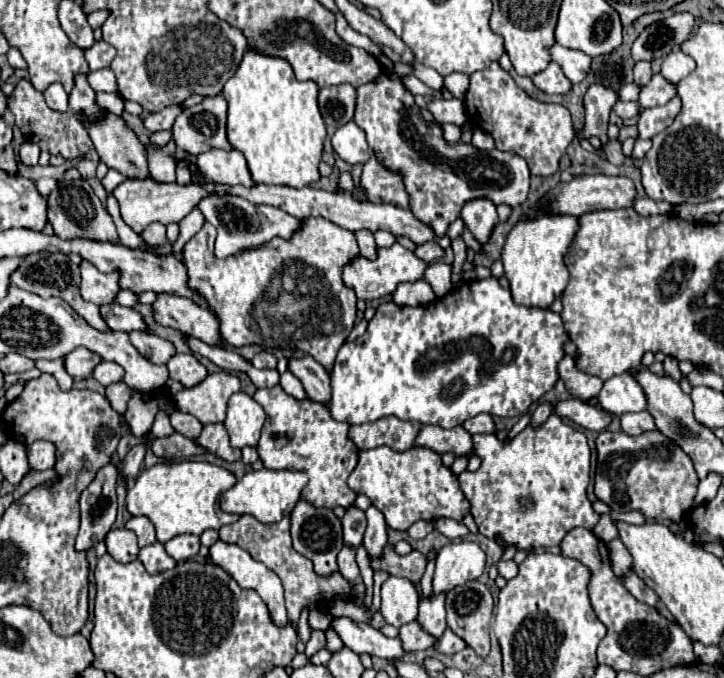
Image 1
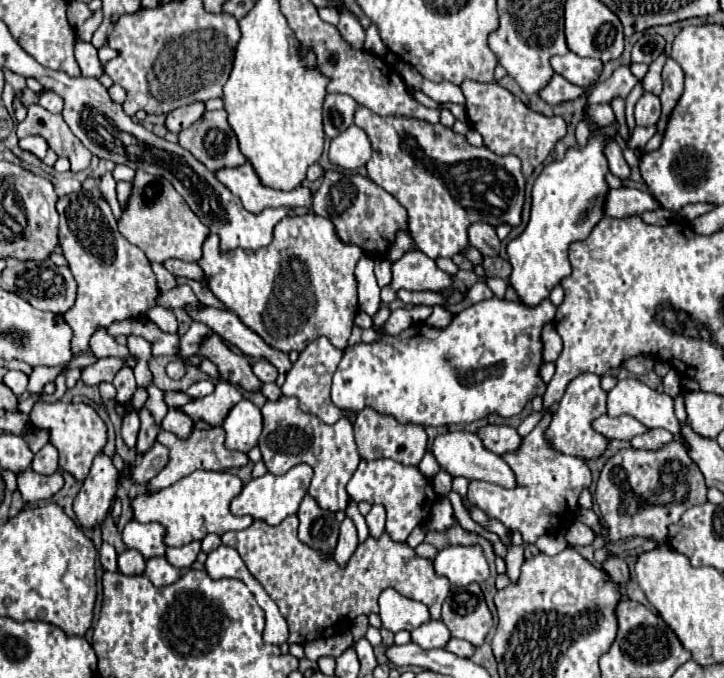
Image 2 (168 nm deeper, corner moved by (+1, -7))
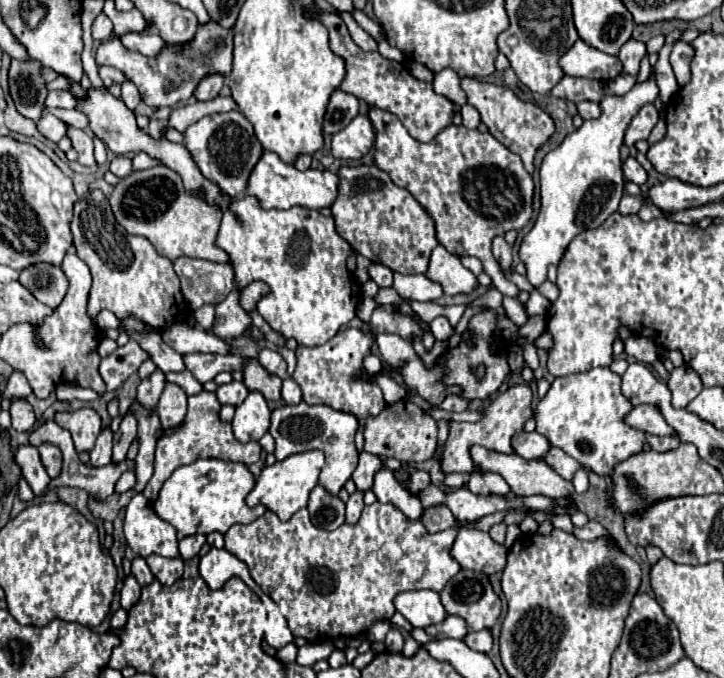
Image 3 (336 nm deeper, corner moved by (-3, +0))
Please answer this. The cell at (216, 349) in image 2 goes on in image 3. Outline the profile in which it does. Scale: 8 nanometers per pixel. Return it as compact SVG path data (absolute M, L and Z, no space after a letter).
M252 360L252 366L248 366L248 370L244 370L244 384L248 390L258 390L264 394L266 400L274 400L278 402L280 396L280 388L282 388L282 380L270 372L266 372L258 360Z

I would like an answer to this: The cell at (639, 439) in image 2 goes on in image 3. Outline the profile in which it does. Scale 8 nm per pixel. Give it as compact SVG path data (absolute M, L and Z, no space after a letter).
M648 434L648 436L646 436L646 442L648 442L648 444L650 444L650 448L652 448L652 450L656 450L656 452L668 452L668 450L674 450L674 448L680 444L680 440L678 440L678 438L652 436L652 434Z

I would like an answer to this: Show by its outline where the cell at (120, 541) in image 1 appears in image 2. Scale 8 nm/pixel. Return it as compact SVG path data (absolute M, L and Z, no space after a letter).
M126 549L118 555L118 571L124 575L144 573L144 557L136 549Z

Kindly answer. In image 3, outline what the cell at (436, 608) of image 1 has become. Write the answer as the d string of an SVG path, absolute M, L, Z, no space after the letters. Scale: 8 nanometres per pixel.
M374 502L364 506L364 512L356 524L342 524L332 532L316 528L310 522L308 510L304 508L298 510L288 522L282 522L274 512L268 510L250 524L232 526L224 538L226 550L248 566L254 582L280 606L294 636L302 636L308 642L330 642L340 638L356 638L366 634L378 620L390 620L396 612L394 596L400 592L422 588L440 592L446 582L460 572L460 564L450 554L456 534L456 528L430 534L420 520L410 520L394 506Z

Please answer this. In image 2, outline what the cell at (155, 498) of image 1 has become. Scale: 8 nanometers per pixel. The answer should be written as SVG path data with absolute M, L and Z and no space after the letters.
M194 471L178 483L156 493L142 493L132 499L132 517L140 523L156 521L166 529L164 543L180 547L204 539L208 533L222 535L226 531L242 531L254 519L236 517L230 513L230 501L242 491L242 481L226 471Z

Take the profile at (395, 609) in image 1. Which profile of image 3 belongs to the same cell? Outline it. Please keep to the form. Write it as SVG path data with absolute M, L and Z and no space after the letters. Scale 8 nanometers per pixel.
M414 590L402 592L394 598L396 610L416 628L426 628L440 624L446 618L446 610L434 590Z

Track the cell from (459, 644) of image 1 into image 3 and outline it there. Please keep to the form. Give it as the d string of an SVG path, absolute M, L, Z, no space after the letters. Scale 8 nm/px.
M486 628L486 630L480 630L480 632L470 632L464 642L476 650L476 652L484 652L488 654L492 650L492 632Z

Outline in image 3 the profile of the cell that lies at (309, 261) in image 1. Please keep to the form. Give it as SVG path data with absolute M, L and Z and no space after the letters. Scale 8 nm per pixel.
M256 196L236 198L224 210L216 244L232 258L230 264L234 268L238 288L248 286L248 282L254 280L264 280L270 286L272 292L258 302L258 312L284 338L296 338L300 346L318 346L328 342L342 326L346 326L356 316L356 306L362 300L362 290L346 268L346 256L350 254L350 246L336 232L334 220L320 214L318 210L264 210Z

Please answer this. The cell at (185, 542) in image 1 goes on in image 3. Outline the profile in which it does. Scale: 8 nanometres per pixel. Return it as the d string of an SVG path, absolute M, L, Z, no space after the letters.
M194 534L194 536L182 538L182 540L180 540L180 556L182 556L184 560L194 558L194 556L200 552L200 548L202 548L204 542L206 542L206 536L204 536L204 534Z

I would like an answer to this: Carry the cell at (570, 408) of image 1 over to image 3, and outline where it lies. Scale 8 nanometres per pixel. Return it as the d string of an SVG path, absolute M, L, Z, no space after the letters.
M640 404L626 416L628 426L644 430L646 434L658 434L658 436L678 436L672 426L666 424L662 412L658 406L652 404Z

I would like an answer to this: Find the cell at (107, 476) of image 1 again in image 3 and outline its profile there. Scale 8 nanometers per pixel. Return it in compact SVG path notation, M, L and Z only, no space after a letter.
M104 428L96 440L96 446L90 452L92 466L106 466L112 458L112 430Z

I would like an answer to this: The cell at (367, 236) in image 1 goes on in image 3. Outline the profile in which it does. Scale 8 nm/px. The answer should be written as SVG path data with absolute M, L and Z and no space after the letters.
M394 274L394 286L392 286L404 300L418 300L418 302L434 302L442 296L440 284L428 280L424 274L416 276L404 276Z

